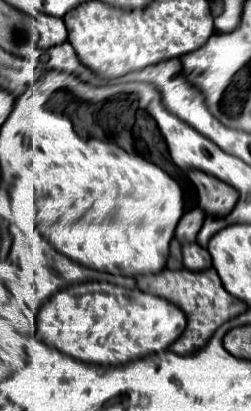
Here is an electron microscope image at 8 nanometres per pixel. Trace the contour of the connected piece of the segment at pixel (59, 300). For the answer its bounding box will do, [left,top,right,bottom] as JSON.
[37,283,185,365]

